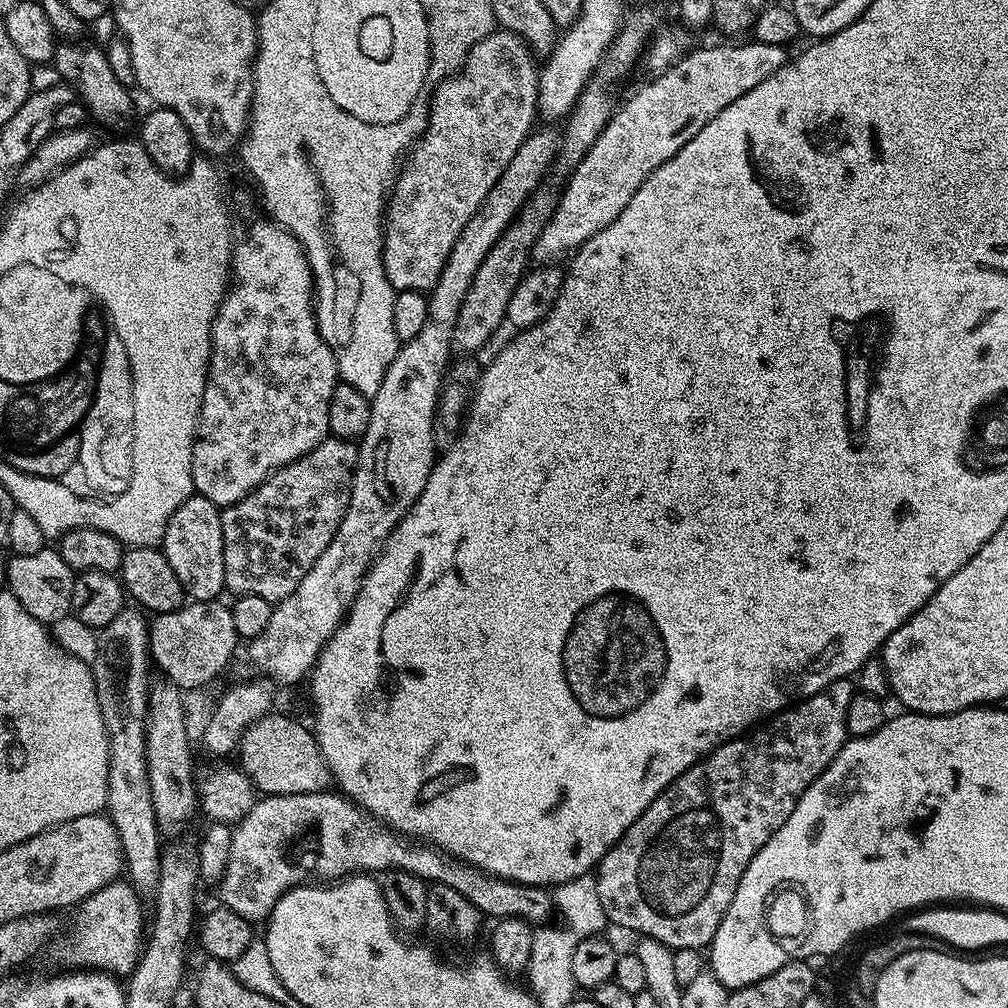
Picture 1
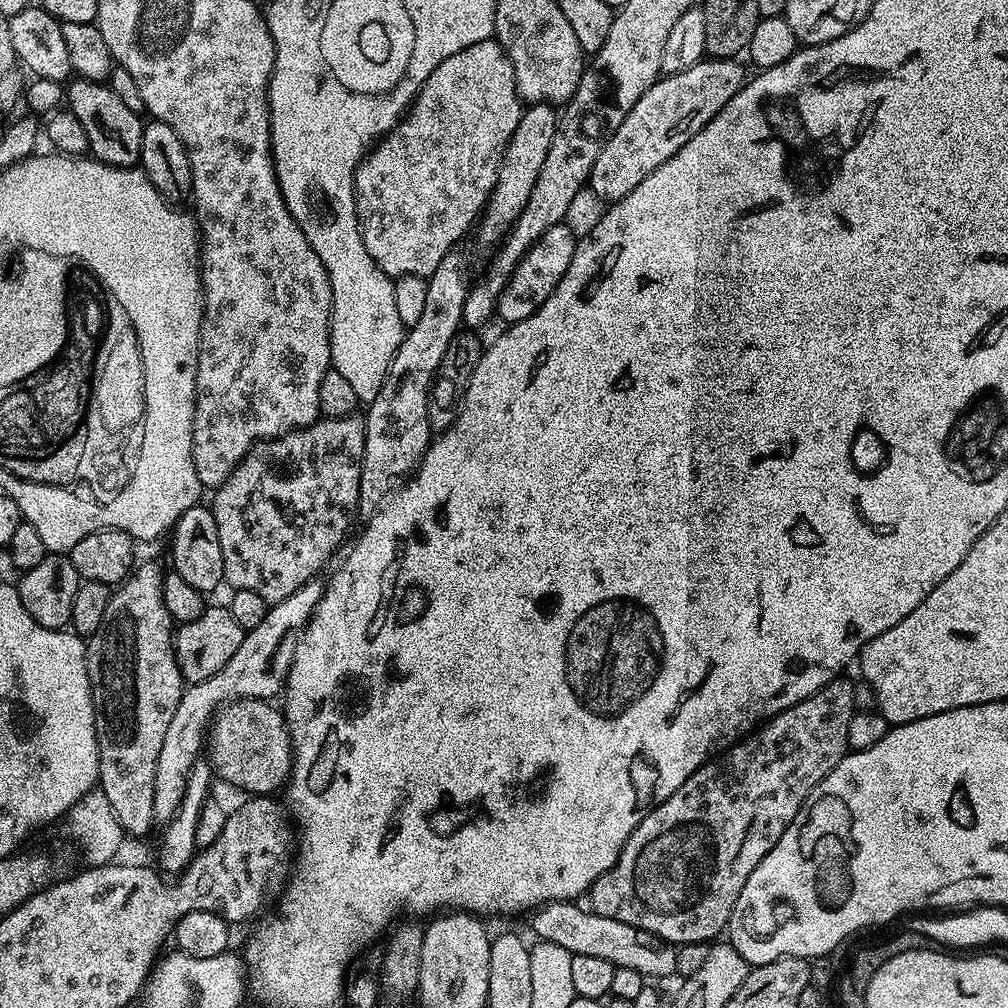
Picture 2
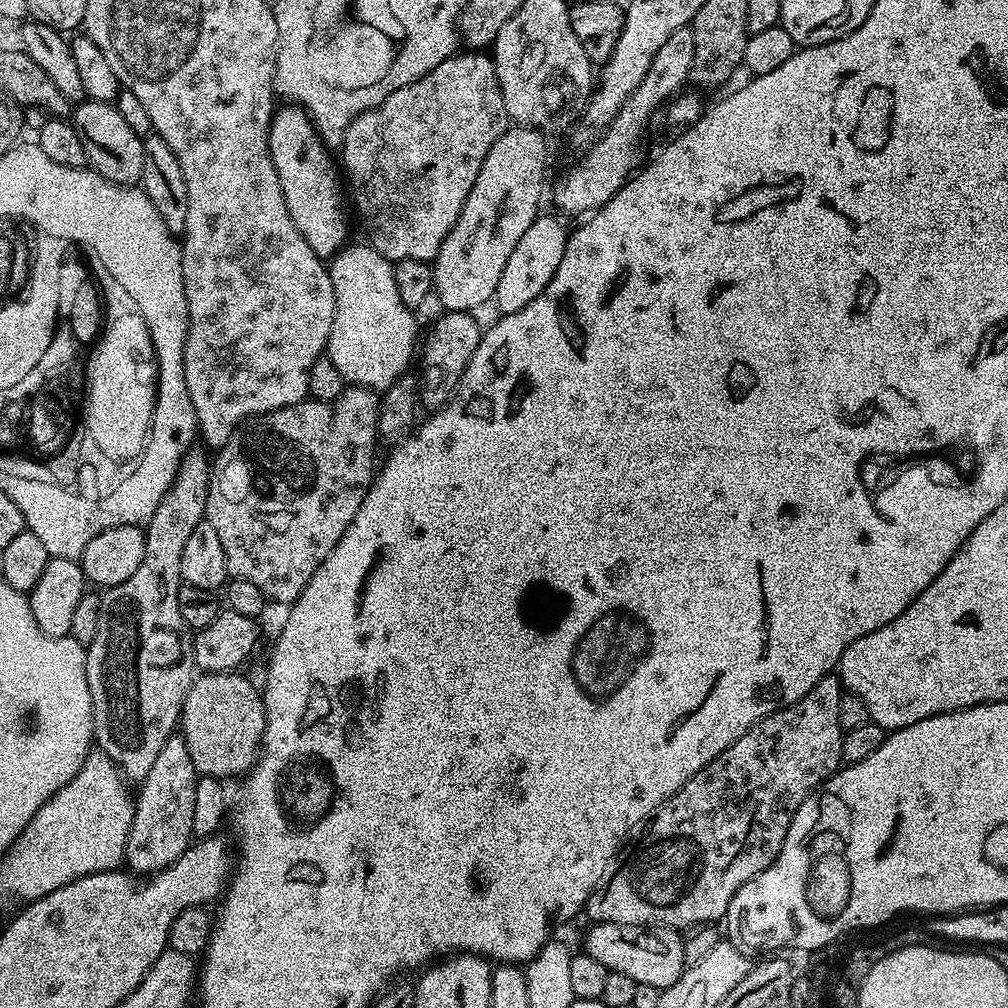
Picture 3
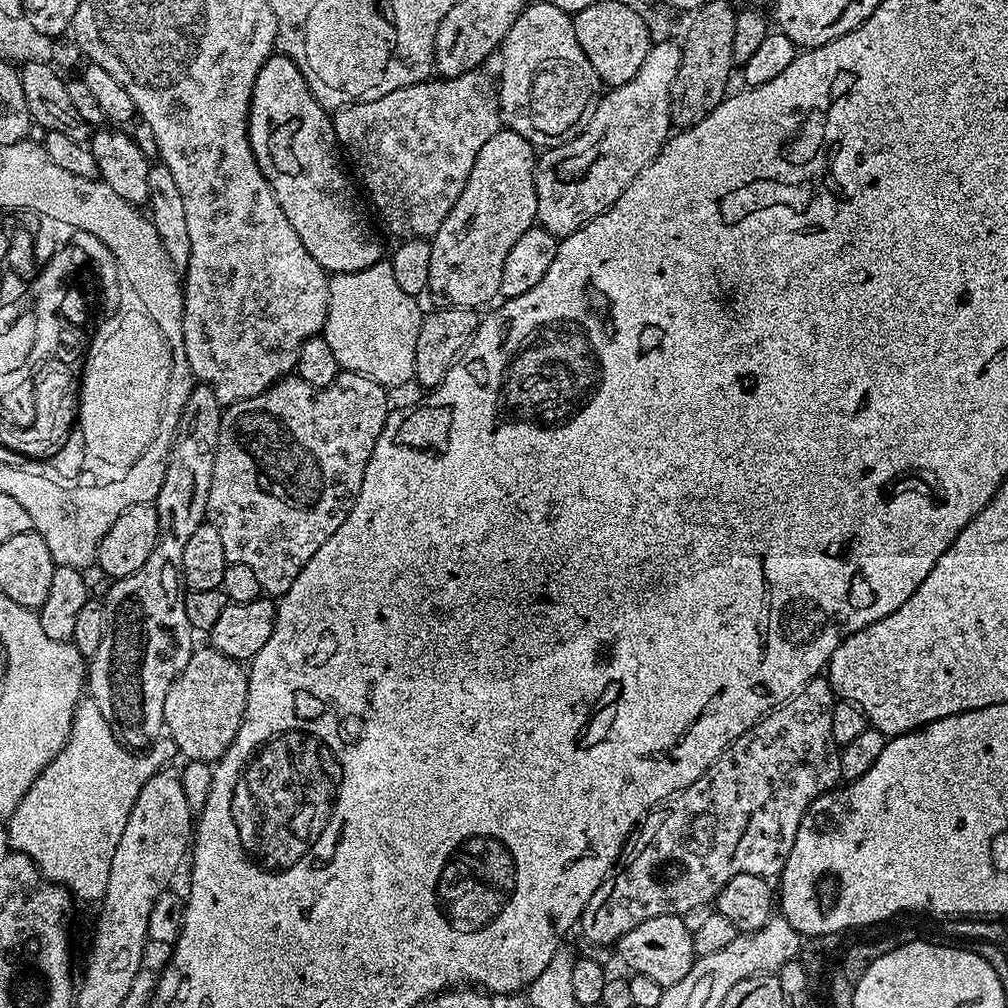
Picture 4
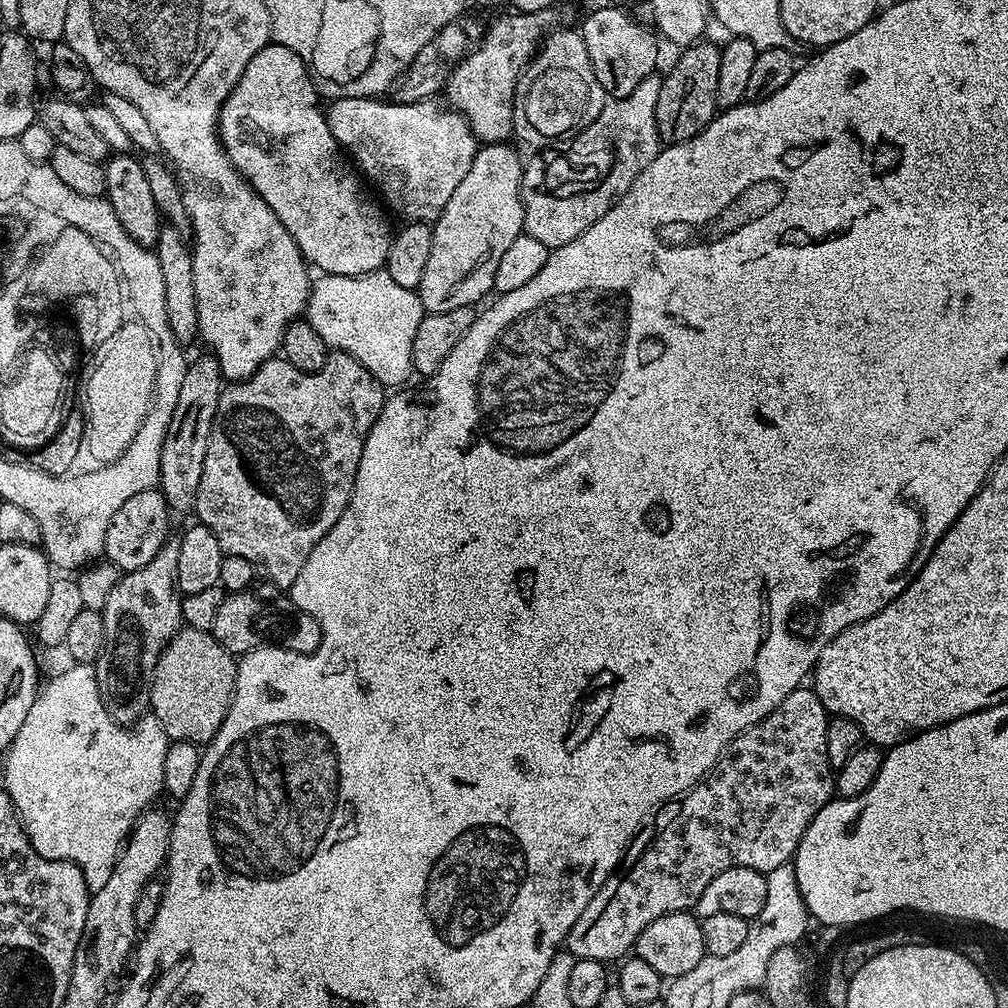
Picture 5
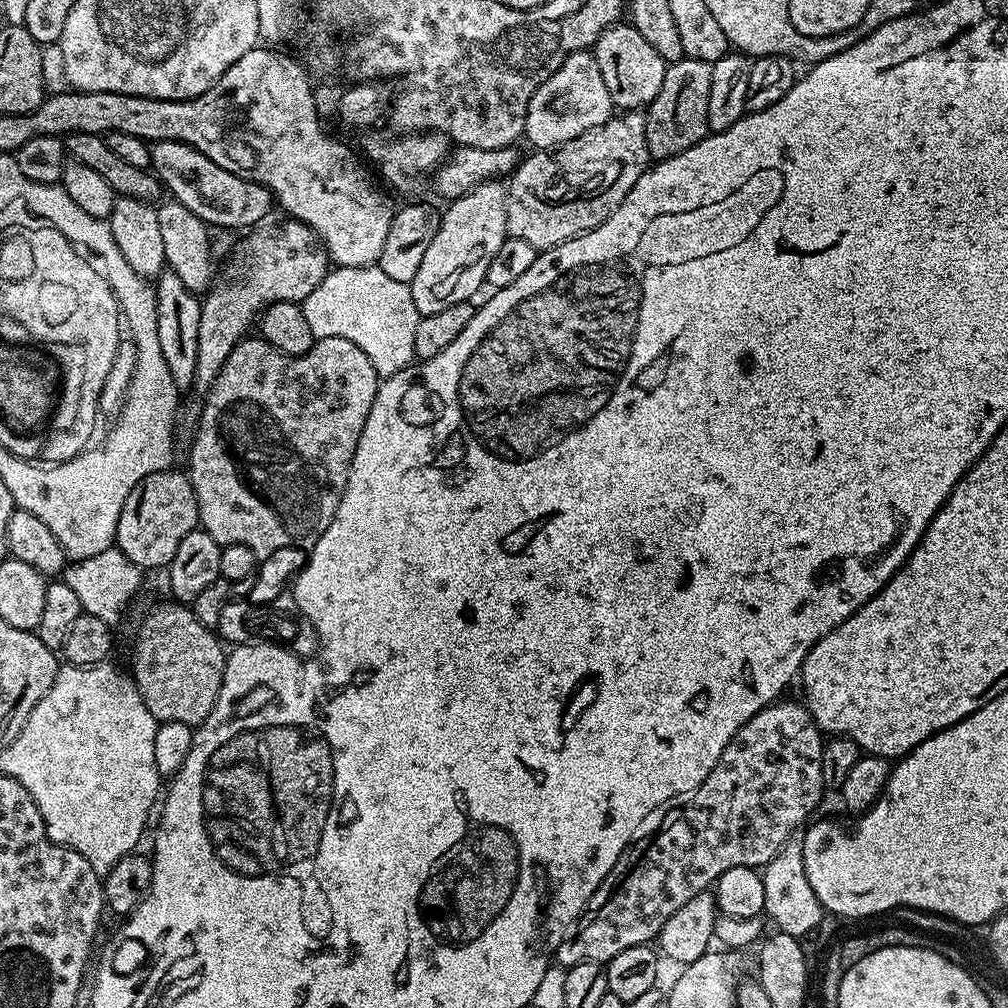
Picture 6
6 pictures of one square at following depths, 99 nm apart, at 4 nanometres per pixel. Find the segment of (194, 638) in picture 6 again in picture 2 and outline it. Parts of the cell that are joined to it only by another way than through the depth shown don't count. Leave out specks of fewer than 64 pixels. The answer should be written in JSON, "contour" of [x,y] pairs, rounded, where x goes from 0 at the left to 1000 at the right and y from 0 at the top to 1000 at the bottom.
{"contour":[[[227,694],[221,699],[210,712],[210,717],[204,727],[204,750],[210,760],[210,765],[215,771],[218,770],[226,778],[231,778],[234,782],[239,782],[242,788],[253,788],[265,790],[274,788],[274,785],[281,783],[286,776],[286,769],[290,766],[290,733],[286,731],[286,717],[282,714],[281,705],[277,701],[273,702],[273,697],[264,694]]]}

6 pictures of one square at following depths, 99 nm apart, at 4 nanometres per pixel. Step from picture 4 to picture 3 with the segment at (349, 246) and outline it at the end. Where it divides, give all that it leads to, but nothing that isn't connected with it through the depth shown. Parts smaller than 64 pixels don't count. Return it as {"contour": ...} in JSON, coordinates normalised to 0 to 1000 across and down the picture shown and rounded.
{"contour":[[[297,105],[282,106],[286,107],[275,106],[271,110],[266,126],[266,148],[276,169],[276,181],[280,181],[280,196],[284,196],[284,208],[288,208],[292,224],[308,240],[308,248],[318,256],[328,256],[347,238],[345,210],[341,207],[343,187],[334,160],[331,155],[329,160],[326,144],[313,130],[310,116]]]}

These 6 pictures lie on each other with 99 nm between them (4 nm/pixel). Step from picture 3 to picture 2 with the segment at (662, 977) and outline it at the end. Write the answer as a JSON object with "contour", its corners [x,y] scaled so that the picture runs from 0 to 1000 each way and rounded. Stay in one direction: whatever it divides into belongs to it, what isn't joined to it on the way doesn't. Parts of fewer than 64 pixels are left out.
{"contour":[[[555,893],[549,897],[539,897],[527,906],[528,925],[533,934],[550,935],[558,942],[568,948],[582,946],[601,950],[610,960],[621,958],[633,962],[641,970],[663,968],[671,964],[671,940],[663,934],[653,931],[636,921],[613,915],[609,911],[597,911],[597,907],[574,901],[574,896],[565,893]]]}

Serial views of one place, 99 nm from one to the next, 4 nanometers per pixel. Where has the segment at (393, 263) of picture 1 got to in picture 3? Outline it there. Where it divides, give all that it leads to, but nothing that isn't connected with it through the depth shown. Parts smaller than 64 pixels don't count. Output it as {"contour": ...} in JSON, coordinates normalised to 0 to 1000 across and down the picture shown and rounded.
{"contour":[[[476,50],[458,52],[443,56],[427,73],[415,77],[415,81],[391,89],[375,105],[355,113],[335,147],[347,198],[353,201],[353,210],[361,221],[364,241],[390,260],[432,258],[442,232],[446,232],[450,220],[454,220],[454,212],[458,212],[462,192],[466,192],[466,185],[470,185],[470,177],[474,177],[486,145],[506,126],[487,55]]]}

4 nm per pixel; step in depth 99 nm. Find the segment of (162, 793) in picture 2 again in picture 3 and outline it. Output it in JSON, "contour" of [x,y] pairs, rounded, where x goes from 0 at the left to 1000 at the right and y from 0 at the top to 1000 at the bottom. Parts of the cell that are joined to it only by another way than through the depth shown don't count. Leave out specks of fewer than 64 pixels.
{"contour":[[[172,728],[165,736],[165,740],[161,740],[161,744],[157,744],[157,752],[153,755],[149,768],[145,768],[145,772],[138,775],[139,787],[136,785],[133,790],[131,818],[123,844],[123,857],[132,866],[154,867],[161,864],[162,861],[168,861],[174,853],[181,851],[181,847],[188,837],[191,836],[192,784],[194,783],[195,773],[196,767],[192,756],[188,756],[188,744],[185,744],[185,736],[182,730]]]}

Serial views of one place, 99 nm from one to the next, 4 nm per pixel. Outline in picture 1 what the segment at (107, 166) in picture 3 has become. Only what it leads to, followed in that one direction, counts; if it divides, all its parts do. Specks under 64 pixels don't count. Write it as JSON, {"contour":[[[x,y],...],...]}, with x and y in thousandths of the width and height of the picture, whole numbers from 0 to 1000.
{"contour":[[[83,42],[57,43],[51,63],[55,64],[61,80],[70,85],[78,102],[87,108],[88,116],[107,127],[115,127],[131,111],[131,91],[113,77],[102,47],[79,43]]]}

